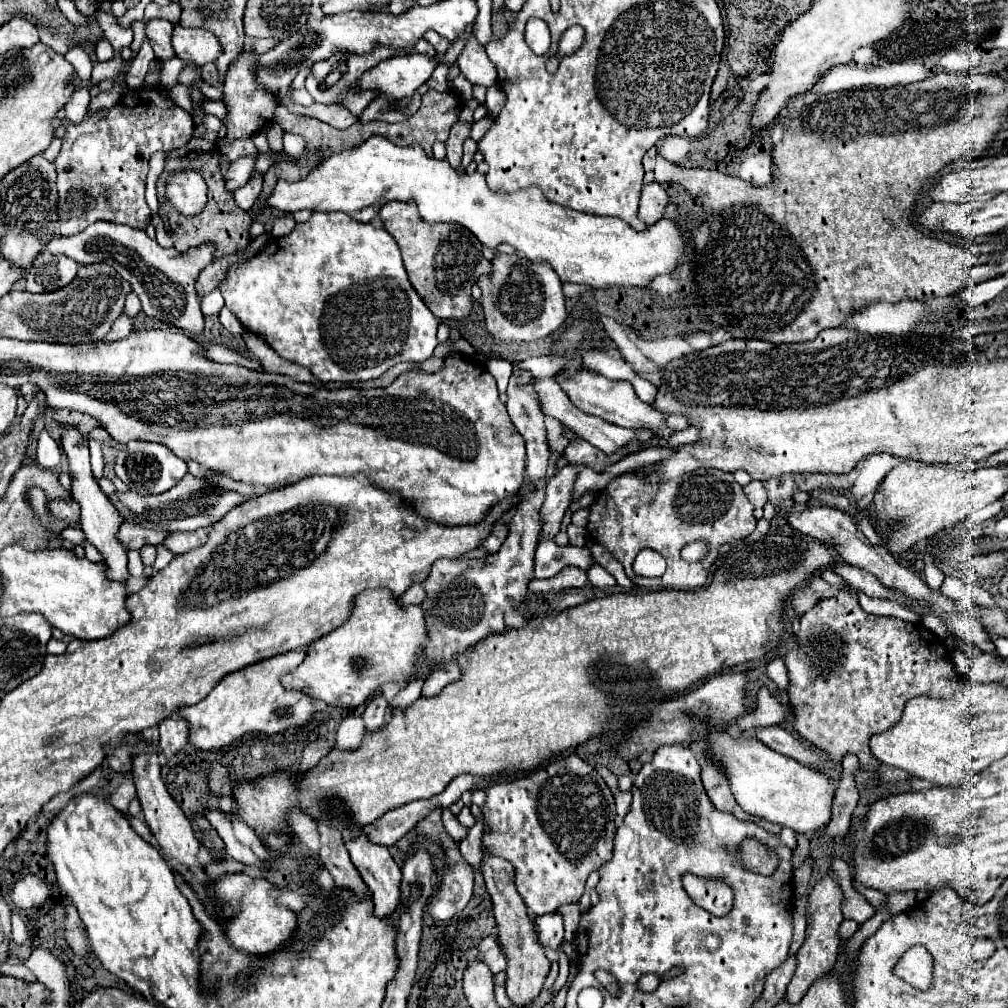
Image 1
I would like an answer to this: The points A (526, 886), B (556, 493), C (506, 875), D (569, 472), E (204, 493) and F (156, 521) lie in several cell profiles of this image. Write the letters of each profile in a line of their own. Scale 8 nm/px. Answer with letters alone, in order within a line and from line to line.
A
B D
C
E F

